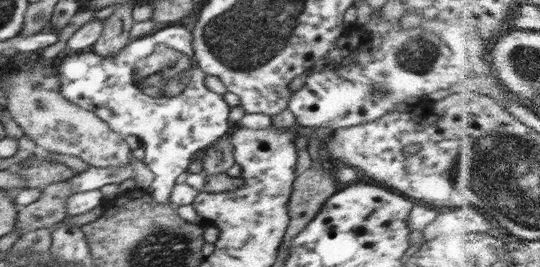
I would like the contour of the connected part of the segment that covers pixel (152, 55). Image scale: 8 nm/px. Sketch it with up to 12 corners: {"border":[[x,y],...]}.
{"border":[[192,32],[115,57],[65,54],[59,90],[139,138],[168,203],[193,155],[234,128]]}

